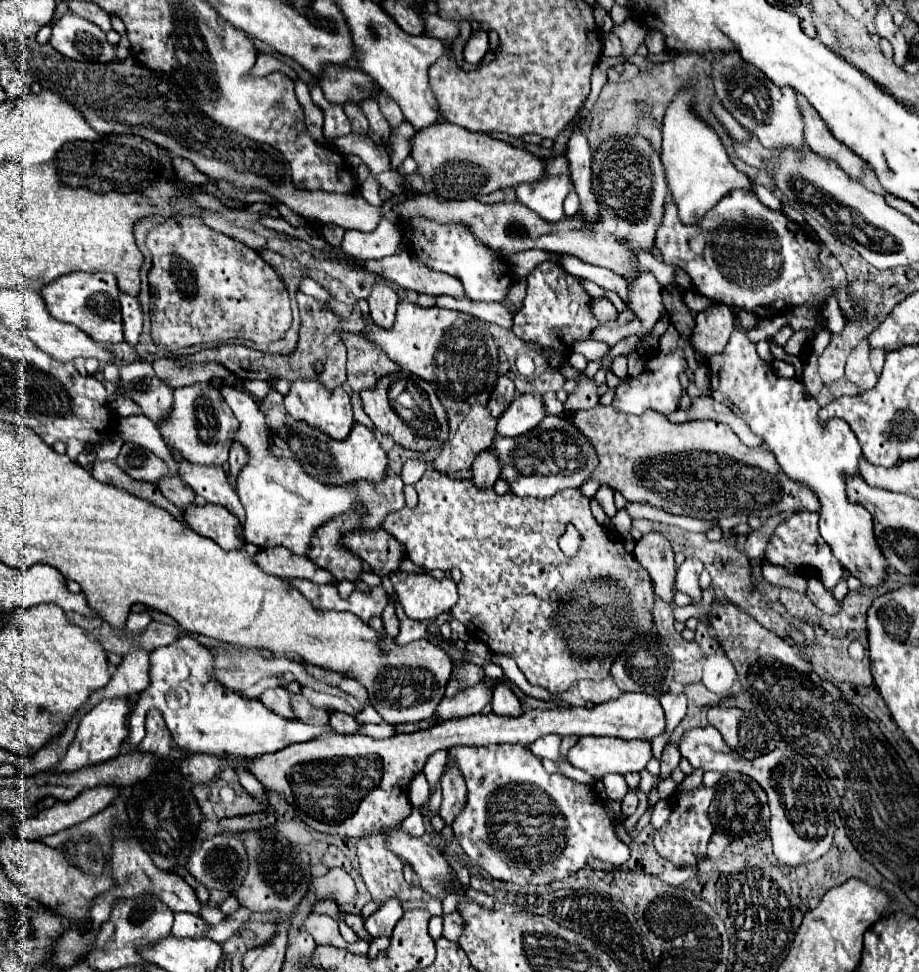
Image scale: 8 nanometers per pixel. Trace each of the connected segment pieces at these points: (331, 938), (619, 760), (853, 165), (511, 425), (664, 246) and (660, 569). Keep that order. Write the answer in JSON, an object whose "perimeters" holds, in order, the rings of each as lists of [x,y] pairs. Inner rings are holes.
{"perimeters":[[[[312,913],[310,917],[306,917],[304,921],[304,929],[314,937],[316,945],[334,945],[336,949],[346,949],[350,953],[358,953],[358,955],[364,955],[368,951],[368,943],[366,941],[358,941],[354,945],[346,943],[338,931],[338,921],[334,921],[332,917],[328,915],[316,915]]],[[[580,737],[578,743],[566,753],[566,761],[572,767],[586,771],[594,779],[602,779],[606,773],[626,775],[632,771],[642,771],[650,759],[650,741],[624,741],[618,737]]],[[[798,95],[800,101],[800,111],[804,115],[804,135],[806,135],[806,143],[810,145],[810,149],[814,153],[818,153],[820,157],[826,157],[830,161],[834,161],[840,169],[844,169],[844,173],[854,179],[854,181],[862,181],[864,171],[866,171],[866,163],[862,161],[862,157],[858,157],[852,149],[848,149],[844,143],[840,143],[828,129],[828,125],[822,121],[822,117],[816,113],[814,107],[808,105],[808,101]]],[[[518,395],[510,407],[498,417],[496,435],[518,437],[534,429],[546,417],[542,399],[538,395]]],[[[738,189],[724,195],[718,207],[714,207],[714,213],[706,213],[706,219],[700,219],[694,225],[684,225],[678,217],[676,205],[672,201],[666,203],[664,219],[656,233],[656,247],[662,251],[664,261],[668,265],[680,267],[692,277],[692,285],[700,295],[716,299],[726,305],[738,305],[742,309],[756,313],[758,317],[772,317],[788,307],[798,307],[804,303],[822,305],[834,289],[838,289],[840,309],[846,317],[854,317],[864,309],[864,301],[850,301],[846,297],[846,273],[842,265],[836,261],[836,257],[830,251],[826,251],[826,245],[812,241],[802,225],[790,221],[780,211],[762,205],[760,199],[746,189]],[[700,231],[710,231],[704,257],[692,253],[688,247],[688,239],[698,235]]],[[[648,533],[636,541],[634,557],[650,573],[656,595],[668,605],[674,605],[676,563],[670,543],[660,533]]]]}

